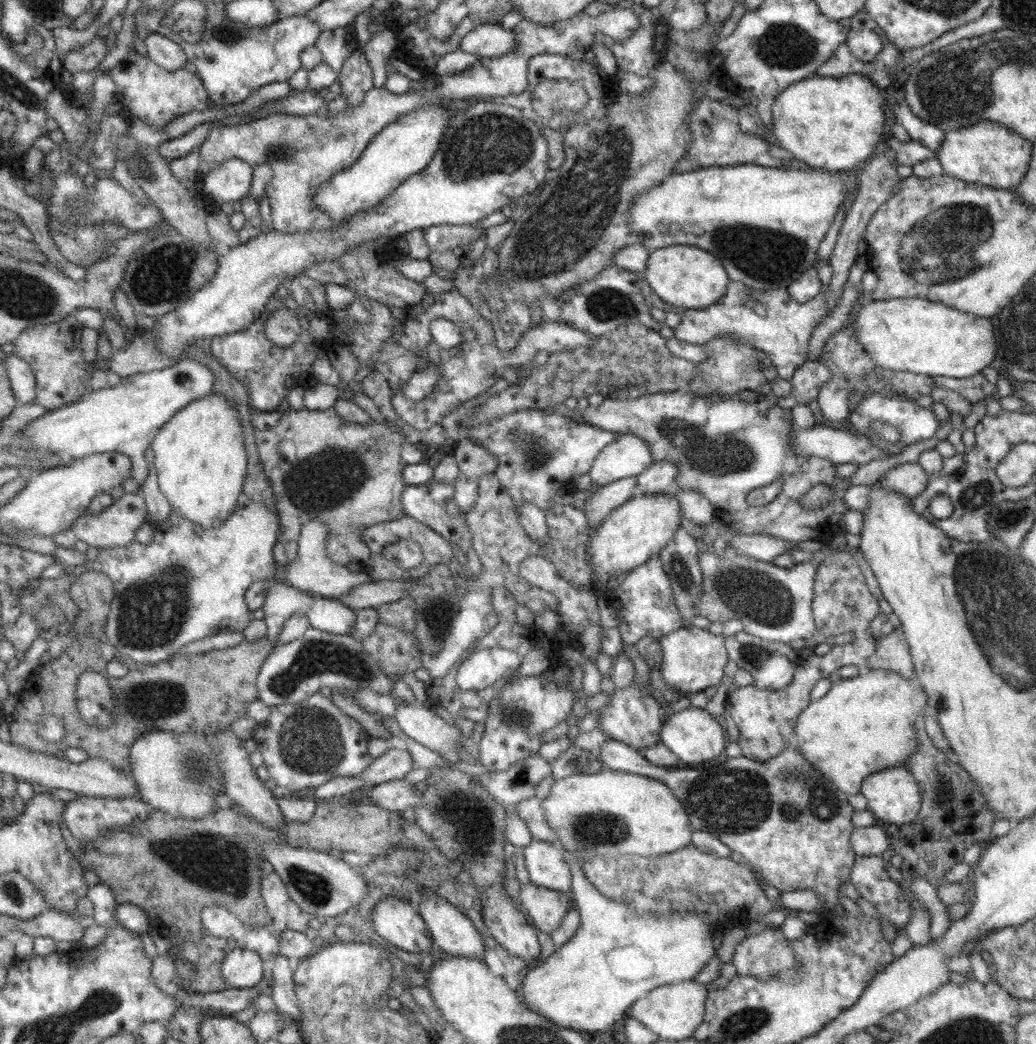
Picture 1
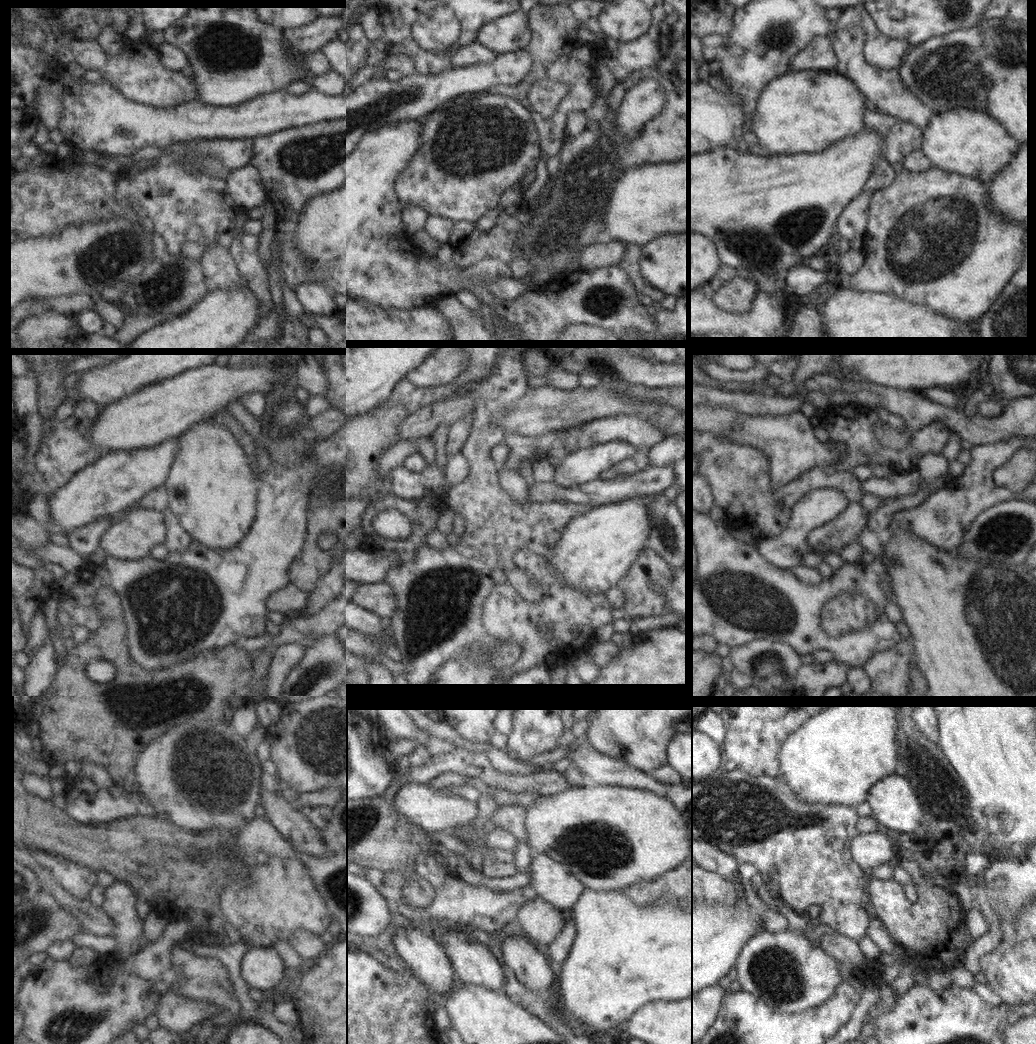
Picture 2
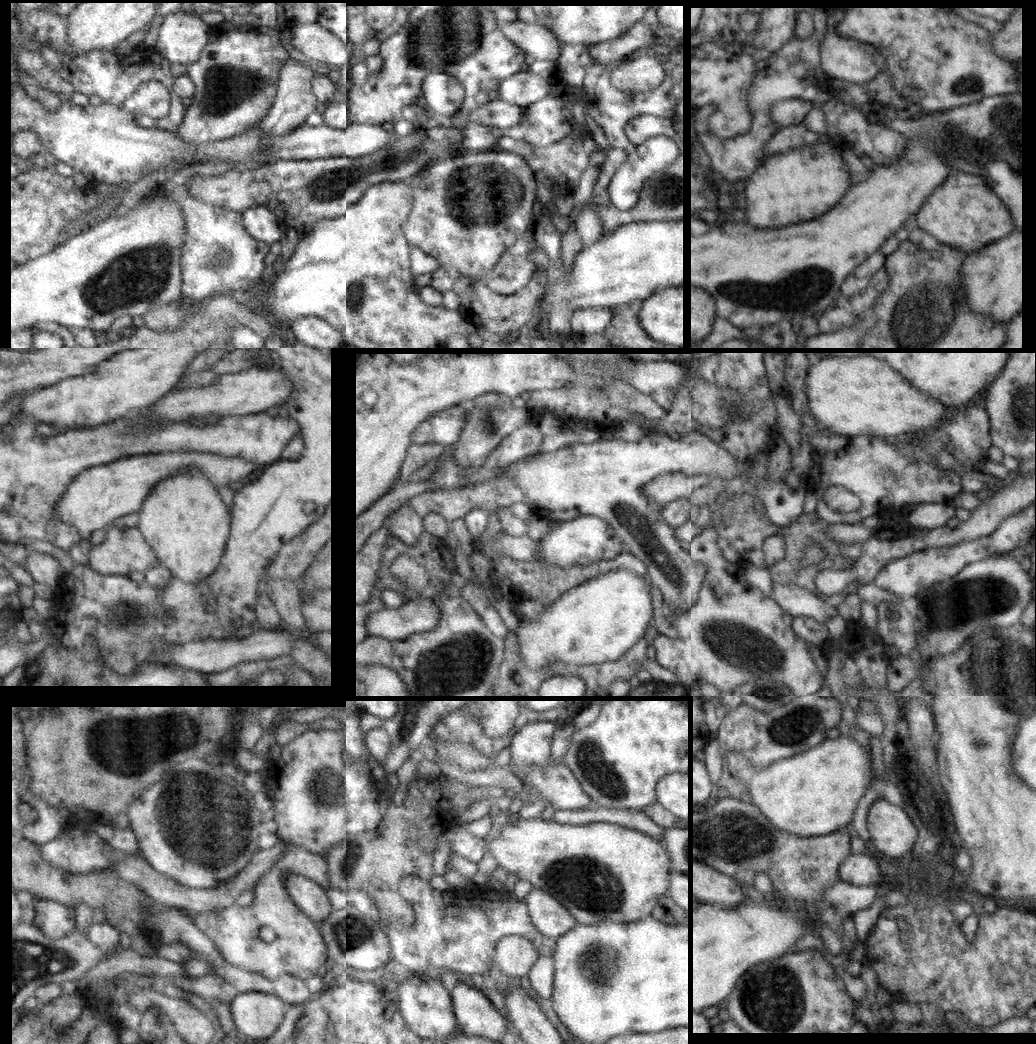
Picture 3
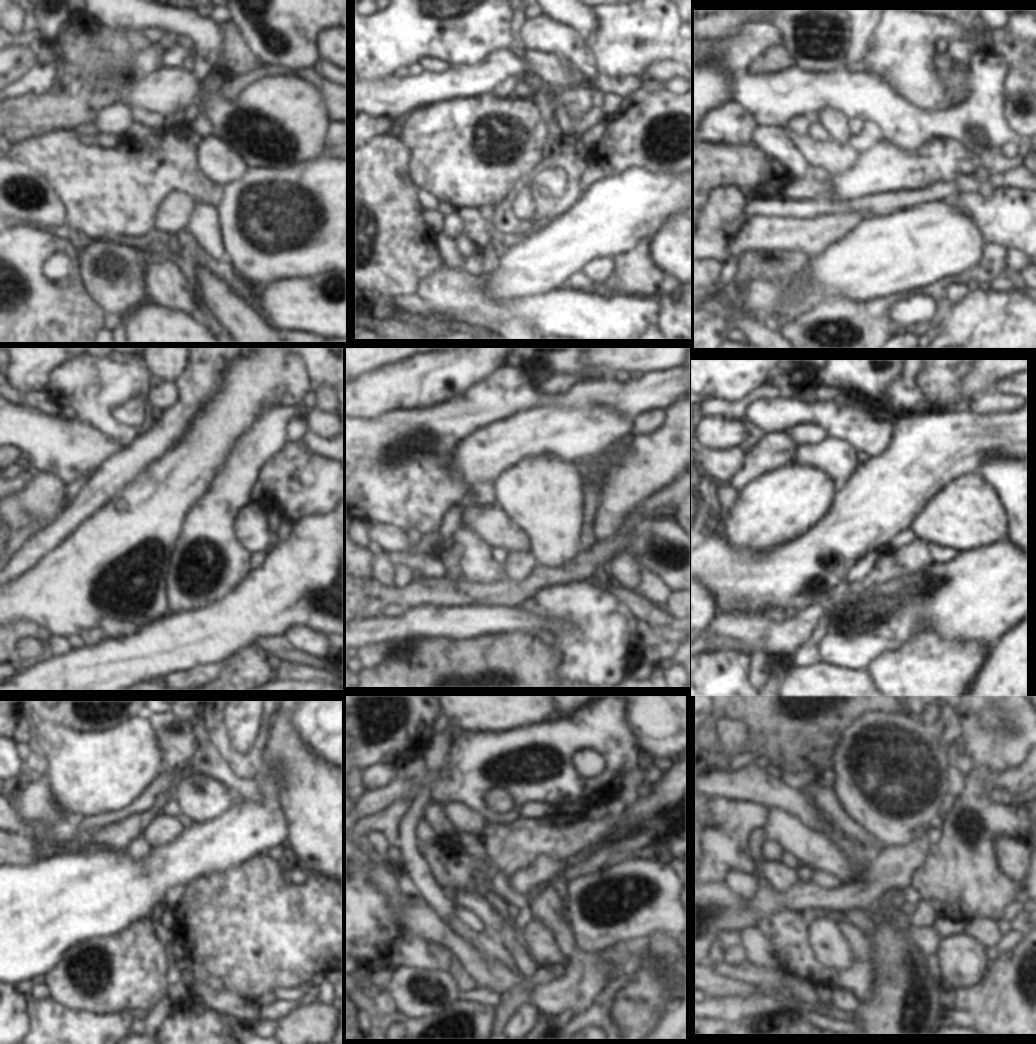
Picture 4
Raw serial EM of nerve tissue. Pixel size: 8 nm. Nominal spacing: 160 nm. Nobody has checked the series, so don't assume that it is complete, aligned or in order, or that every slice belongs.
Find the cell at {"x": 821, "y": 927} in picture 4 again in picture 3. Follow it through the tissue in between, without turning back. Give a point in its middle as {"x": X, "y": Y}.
{"x": 194, "y": 1026}

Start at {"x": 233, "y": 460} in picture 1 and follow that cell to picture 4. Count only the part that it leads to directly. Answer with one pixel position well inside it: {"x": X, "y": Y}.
{"x": 545, "y": 497}

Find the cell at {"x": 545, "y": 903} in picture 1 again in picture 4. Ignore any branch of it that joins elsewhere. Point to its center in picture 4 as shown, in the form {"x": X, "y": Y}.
{"x": 172, "y": 214}

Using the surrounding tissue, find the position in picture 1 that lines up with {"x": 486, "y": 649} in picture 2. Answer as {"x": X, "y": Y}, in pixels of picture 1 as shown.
{"x": 492, "y": 661}

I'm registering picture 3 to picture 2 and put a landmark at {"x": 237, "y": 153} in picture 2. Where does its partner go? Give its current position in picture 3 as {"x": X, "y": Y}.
{"x": 244, "y": 183}

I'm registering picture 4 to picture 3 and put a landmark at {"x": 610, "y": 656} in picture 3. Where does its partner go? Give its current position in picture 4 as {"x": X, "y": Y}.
{"x": 951, "y": 269}

